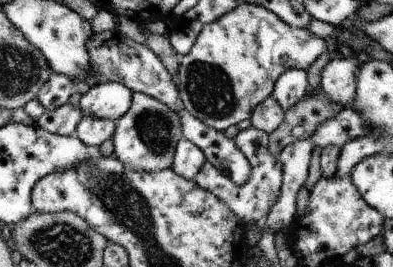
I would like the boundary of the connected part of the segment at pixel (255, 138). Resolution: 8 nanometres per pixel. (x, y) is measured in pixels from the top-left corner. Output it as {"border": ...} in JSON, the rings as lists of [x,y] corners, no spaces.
{"border":[[[251,127],[240,131],[233,141],[251,164],[252,170],[248,181],[244,185],[238,186],[209,162],[202,165],[200,172],[194,177],[193,181],[201,189],[208,190],[209,193],[220,198],[242,221],[257,222],[264,215],[270,215],[269,212],[281,193],[283,183],[282,163],[270,152],[269,134],[260,129]]]}

